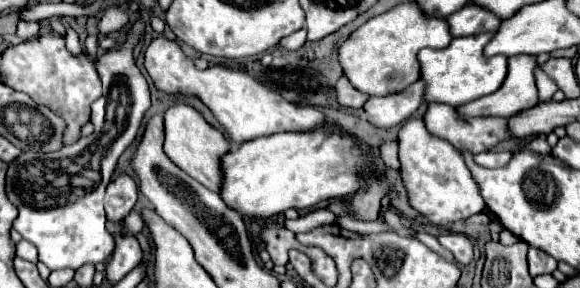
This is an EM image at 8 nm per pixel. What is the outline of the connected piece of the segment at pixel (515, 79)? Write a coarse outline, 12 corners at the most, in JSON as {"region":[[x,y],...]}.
{"region":[[514,55],[502,87],[458,111],[510,117],[538,105],[536,57]]}

